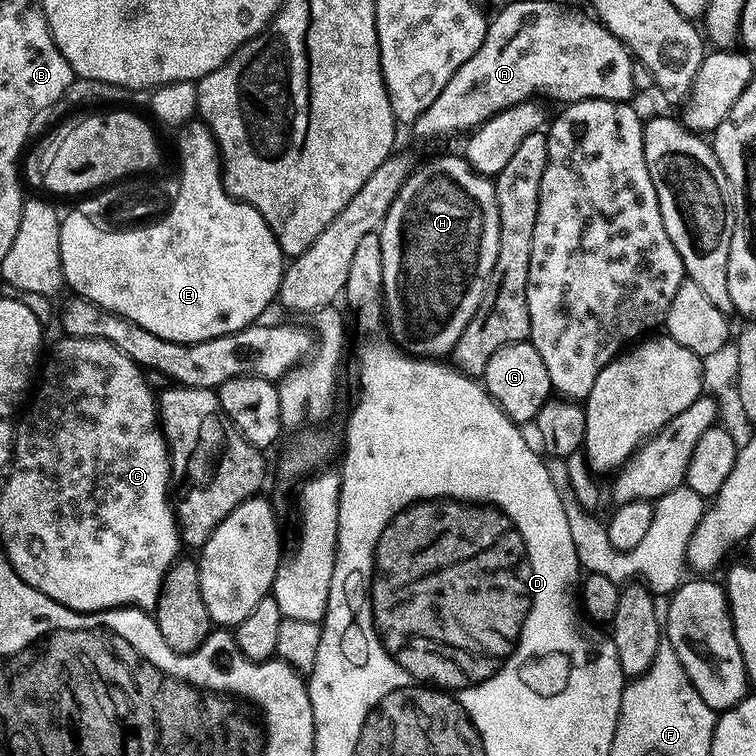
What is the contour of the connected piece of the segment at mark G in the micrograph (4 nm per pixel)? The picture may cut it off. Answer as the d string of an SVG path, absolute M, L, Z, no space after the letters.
M530 342L502 346L502 350L498 350L498 354L494 354L486 365L482 383L492 395L492 401L518 426L531 425L538 410L542 410L554 392L550 374L546 374L546 365L542 362L542 354L538 354Z

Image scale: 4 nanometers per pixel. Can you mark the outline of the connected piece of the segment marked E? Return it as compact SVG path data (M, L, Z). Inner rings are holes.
M189 122L179 129L174 152L184 152L184 192L180 192L180 200L176 200L176 212L160 228L148 228L148 232L128 232L128 236L108 236L105 232L96 232L84 216L71 216L68 211L63 213L60 222L60 266L63 272L63 283L77 296L85 296L90 302L94 302L99 308L105 308L108 312L114 312L117 316L124 317L131 324L142 326L142 330L150 330L150 334L158 334L158 338L178 342L179 344L197 344L210 338L225 336L231 332L237 332L243 328L257 323L260 316L277 299L280 291L280 280L284 276L286 257L280 251L278 242L270 230L268 223L242 200L236 200L228 195L222 179L222 165L220 162L220 148L216 145L216 139L207 124L203 122Z

